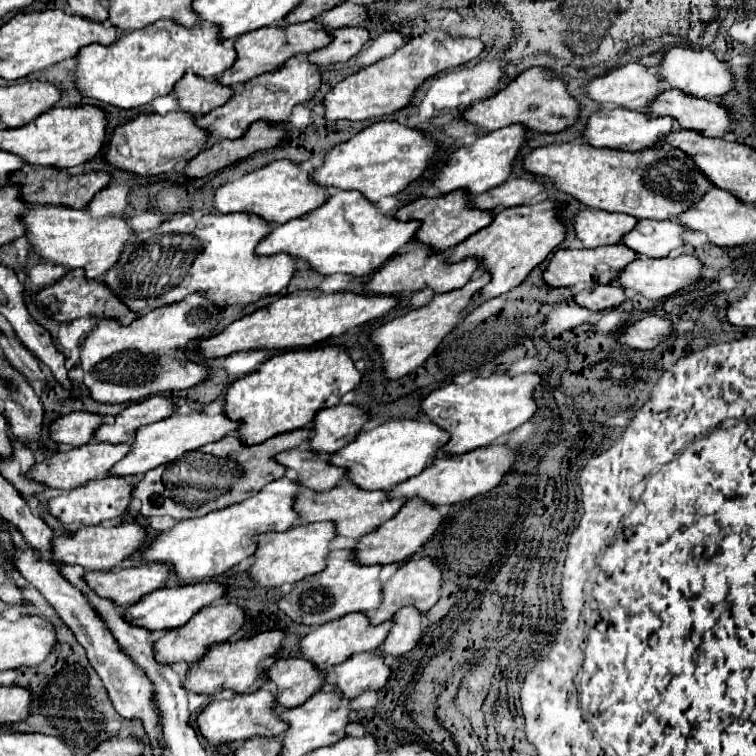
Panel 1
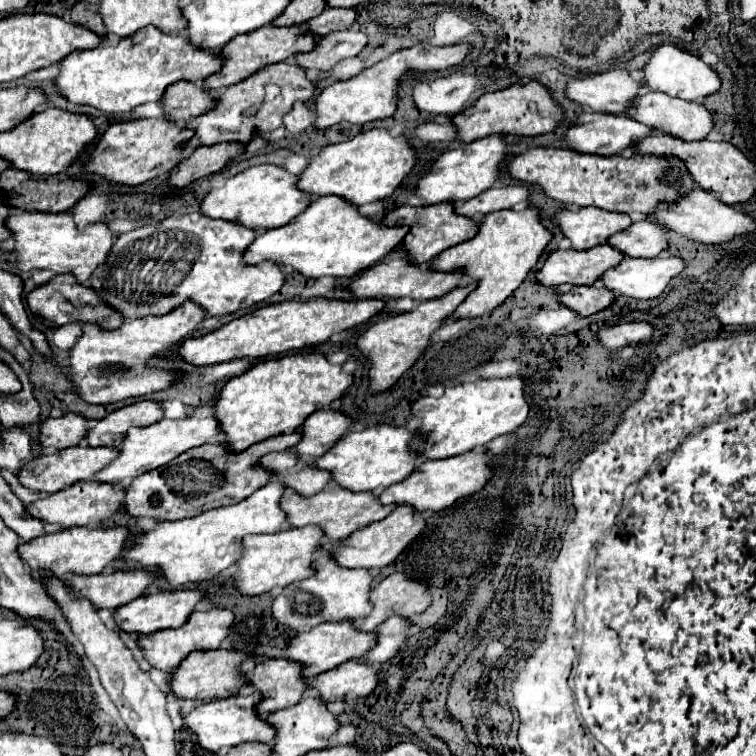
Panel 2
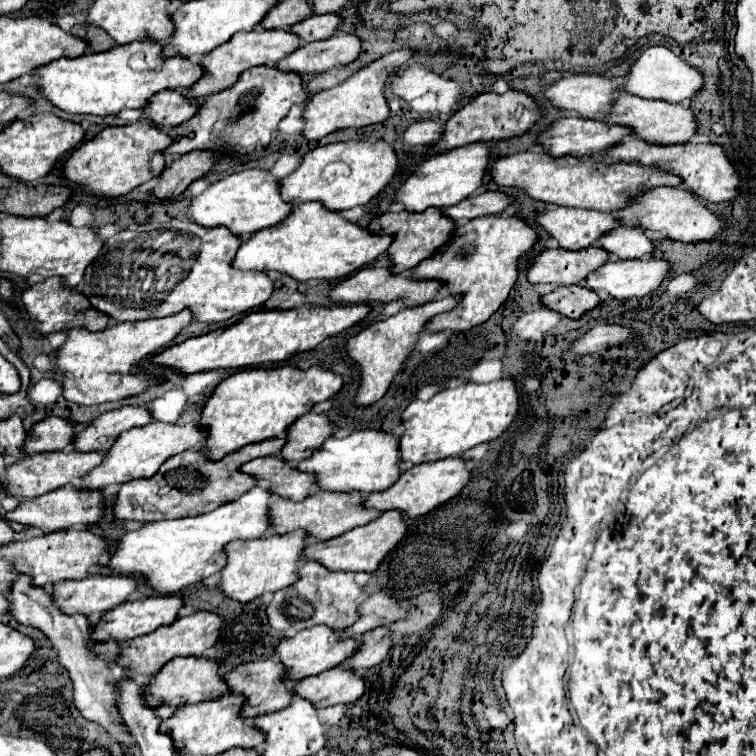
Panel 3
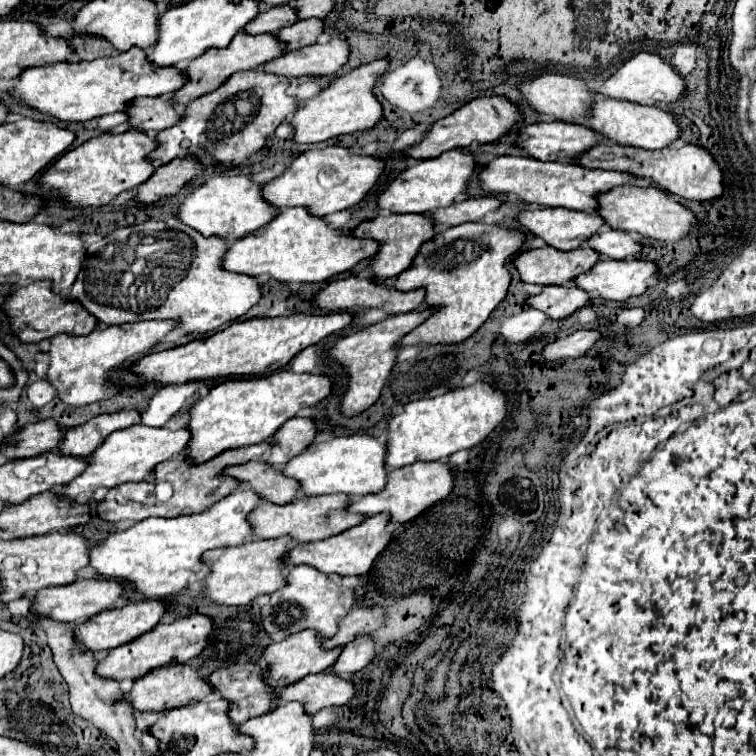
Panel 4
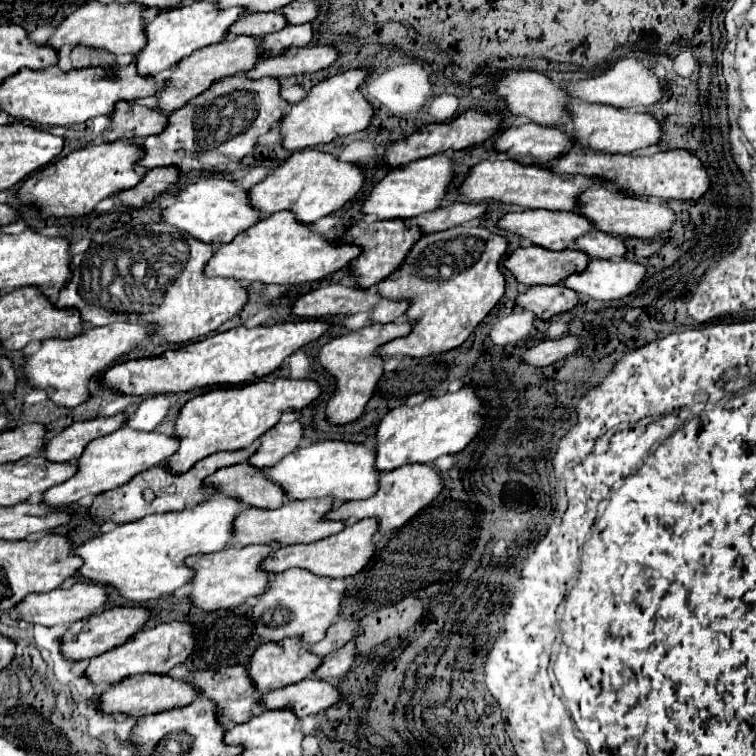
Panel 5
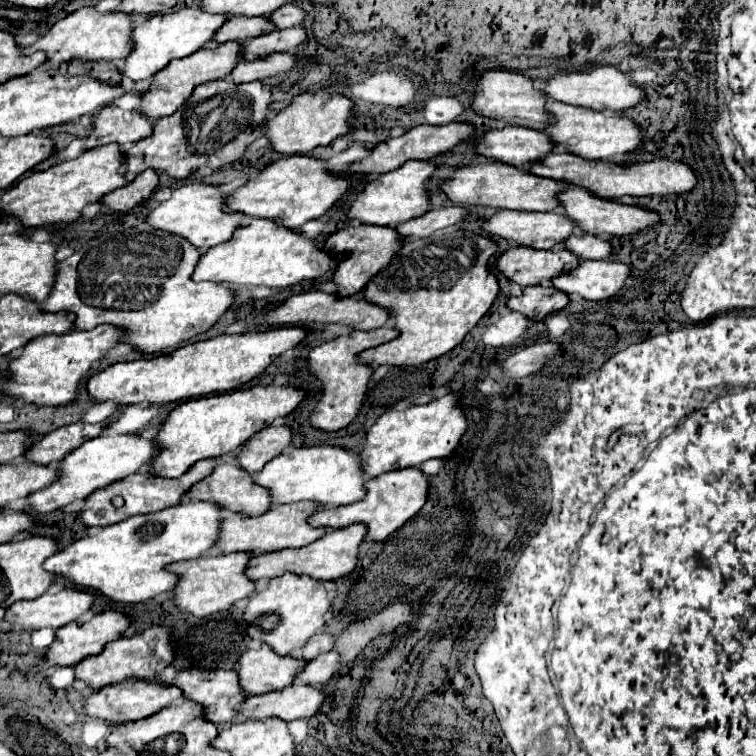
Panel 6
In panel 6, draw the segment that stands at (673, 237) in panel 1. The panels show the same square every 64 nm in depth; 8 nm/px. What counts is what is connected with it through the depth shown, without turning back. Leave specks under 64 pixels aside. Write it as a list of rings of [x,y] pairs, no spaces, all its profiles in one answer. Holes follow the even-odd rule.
[[[588,232],[572,234],[564,246],[574,252],[582,260],[608,260],[614,254],[614,246],[608,240],[600,240],[598,236],[588,236]]]

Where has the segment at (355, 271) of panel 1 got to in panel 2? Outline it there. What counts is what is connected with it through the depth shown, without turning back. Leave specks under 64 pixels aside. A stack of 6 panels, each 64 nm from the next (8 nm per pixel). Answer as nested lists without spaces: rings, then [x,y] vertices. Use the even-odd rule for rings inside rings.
[[[320,196],[288,224],[260,232],[248,246],[244,260],[248,264],[274,260],[284,266],[294,266],[308,278],[354,278],[400,246],[406,234],[408,228],[386,226],[380,220],[372,220],[370,216],[360,214],[358,206],[348,204],[348,200],[340,200],[340,196]]]

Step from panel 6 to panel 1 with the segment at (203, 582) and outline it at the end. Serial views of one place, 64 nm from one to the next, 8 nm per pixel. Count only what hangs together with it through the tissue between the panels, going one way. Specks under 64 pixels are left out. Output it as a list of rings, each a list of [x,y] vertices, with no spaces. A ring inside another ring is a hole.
[[[314,522],[314,524],[302,524],[294,526],[286,532],[268,532],[256,536],[258,550],[256,550],[256,562],[250,568],[252,580],[262,586],[282,586],[282,584],[294,584],[306,576],[318,574],[324,570],[326,556],[330,552],[330,540],[336,538],[336,526],[332,522]]]

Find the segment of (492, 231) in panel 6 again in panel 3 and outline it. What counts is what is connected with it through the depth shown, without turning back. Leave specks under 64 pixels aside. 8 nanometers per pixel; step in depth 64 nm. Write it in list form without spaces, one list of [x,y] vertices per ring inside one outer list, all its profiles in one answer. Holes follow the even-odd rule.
[[[546,206],[546,210],[538,214],[536,222],[542,224],[542,228],[546,228],[566,250],[588,248],[596,244],[604,232],[622,226],[614,214],[564,206]]]

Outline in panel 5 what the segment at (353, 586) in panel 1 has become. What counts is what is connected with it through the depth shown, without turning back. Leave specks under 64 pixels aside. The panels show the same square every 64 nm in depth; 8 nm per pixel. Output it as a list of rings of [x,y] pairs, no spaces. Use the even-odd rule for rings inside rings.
[[[290,568],[272,578],[270,590],[260,596],[260,602],[254,606],[252,614],[256,620],[256,632],[262,640],[284,640],[300,636],[306,646],[320,642],[326,636],[326,630],[340,618],[344,594],[330,590],[332,578],[316,576],[304,568]]]

